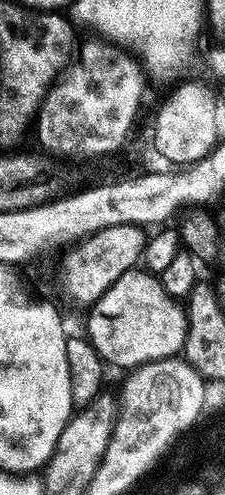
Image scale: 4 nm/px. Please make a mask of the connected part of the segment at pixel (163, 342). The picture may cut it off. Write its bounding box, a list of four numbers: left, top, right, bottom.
[86,270,187,370]

